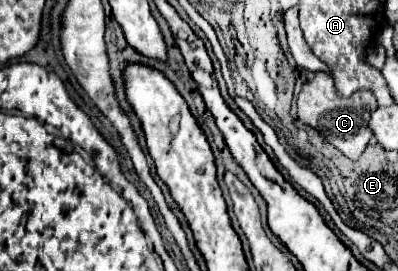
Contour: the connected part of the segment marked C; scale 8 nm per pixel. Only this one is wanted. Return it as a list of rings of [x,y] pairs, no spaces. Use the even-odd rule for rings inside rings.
[[[316,72],[312,80],[304,82],[298,94],[298,120],[316,128],[332,146],[336,146],[350,160],[358,160],[358,156],[364,152],[372,136],[368,128],[368,120],[376,108],[378,104],[372,92],[360,90],[348,98],[340,98],[338,94],[334,94],[334,82],[326,72]]]

